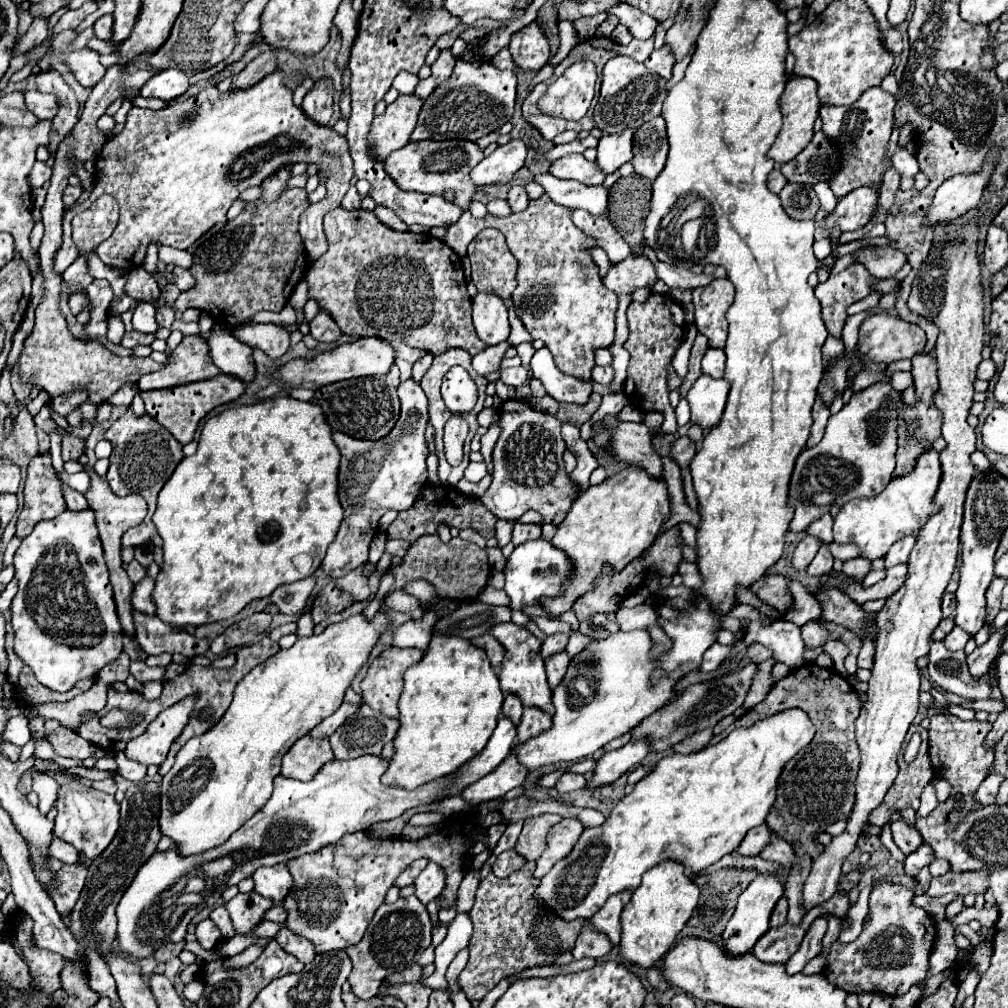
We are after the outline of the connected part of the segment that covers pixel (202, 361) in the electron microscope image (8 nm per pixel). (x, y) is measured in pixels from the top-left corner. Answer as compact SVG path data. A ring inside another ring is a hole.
M184 336L180 346L172 352L172 360L164 370L152 372L138 380L140 390L172 388L196 380L216 376L220 370L208 354L208 344L202 336Z

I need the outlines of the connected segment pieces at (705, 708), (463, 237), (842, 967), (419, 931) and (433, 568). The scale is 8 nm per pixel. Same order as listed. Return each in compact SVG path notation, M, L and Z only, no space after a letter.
M750 662L742 670L726 674L726 676L714 680L714 682L702 682L702 684L694 684L692 688L686 688L686 692L676 702L656 710L652 716L644 718L634 728L632 738L650 736L652 738L652 750L654 752L664 752L672 744L680 742L682 738L686 738L692 732L698 732L698 730L704 730L704 728L714 728L718 720L722 720L724 716L734 714L734 710L744 704L744 698L750 690L750 684L752 684L756 672L758 672L758 664Z
M544 194L538 200L530 200L526 210L506 218L488 214L478 220L470 212L464 212L460 220L448 228L444 242L463 257L472 238L484 228L500 230L520 264L518 286L516 292L512 292L512 300L530 336L544 340L558 370L578 380L590 380L594 350L602 346L608 348L614 340L614 312L618 308L618 296L602 284L598 266L588 254L588 248L596 246L594 240L572 224L568 208L548 200Z
M898 884L876 886L870 894L868 926L854 942L832 944L826 958L824 976L848 994L878 992L888 996L906 994L912 984L924 980L928 972L928 954L934 944L936 926L926 910L912 906L912 896L912 890Z
M416 896L400 898L394 904L382 904L376 910L372 922L368 924L368 930L360 940L360 944L346 948L348 956L352 958L352 974L348 976L352 992L364 1000L376 996L386 976L400 972L418 962L420 954L432 942L430 934L432 930L430 930L428 910L424 904L420 904L420 900L416 900Z
M432 534L420 536L416 542L412 542L410 550L404 556L404 562L400 566L392 566L392 572L396 574L392 590L402 590L402 586L412 578L426 578L436 586L436 592L440 592L440 596L452 596L454 600L462 602L476 600L476 596L486 588L490 566L486 548L480 548L478 544L466 542L458 536L450 542L442 542L438 534Z

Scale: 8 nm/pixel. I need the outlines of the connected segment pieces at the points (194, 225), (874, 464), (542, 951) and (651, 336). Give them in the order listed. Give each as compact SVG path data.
M276 68L272 74L264 76L264 80L250 88L234 88L222 94L218 88L206 88L204 92L190 96L186 102L178 102L164 110L134 106L128 112L124 130L104 144L96 160L93 200L102 194L110 194L120 204L120 220L116 230L96 248L100 260L114 268L132 270L132 266L140 266L144 262L146 246L150 242L160 242L172 248L192 246L216 222L226 222L226 212L232 200L238 198L246 188L262 184L282 166L290 166L294 162L316 164L318 172L326 176L328 198L312 204L300 220L300 236L308 256L312 260L320 258L320 254L324 254L328 248L328 240L322 230L322 218L326 212L340 206L350 180L354 178L354 164L348 138L340 136L330 126L308 118L304 110L292 102L292 92L284 80L286 74Z
M880 380L860 392L854 392L850 402L840 412L830 416L824 438L814 448L802 450L796 460L792 480L790 480L790 490L788 490L788 506L794 506L794 518L790 522L788 532L806 532L812 522L816 522L824 513L830 512L831 506L818 506L811 501L802 500L802 496L800 496L800 492L802 492L800 484L804 480L806 466L812 458L836 456L842 464L856 468L856 472L858 472L856 488L850 488L846 494L838 496L834 500L836 506L844 506L846 502L850 502L854 498L870 498L870 496L876 496L882 492L884 484L888 484L888 480L892 478L892 472L896 466L898 414L904 408L906 408L906 404L902 400L902 392L894 390L890 380Z
M526 862L522 870L504 880L488 874L478 886L476 900L470 910L470 918L474 922L474 934L468 946L470 958L458 976L460 988L470 1002L482 1000L502 978L526 968L554 964L562 952L574 948L582 920L566 922L534 898L536 888L540 886L540 880L534 878L534 868L534 862Z
M650 292L646 302L630 302L628 310L628 328L630 336L624 342L624 348L630 352L628 378L624 382L624 394L642 412L662 412L664 434L676 434L676 414L670 406L670 388L668 388L668 364L672 362L676 350L684 338L684 310L670 296Z

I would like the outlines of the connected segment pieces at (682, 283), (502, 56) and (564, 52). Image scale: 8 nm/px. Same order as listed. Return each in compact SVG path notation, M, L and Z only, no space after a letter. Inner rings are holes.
M644 240L642 246L640 246L640 252L644 256L648 256L648 260L652 260L654 268L656 268L656 274L660 280L664 280L670 288L698 288L698 286L704 286L712 280L712 276L706 276L706 274L692 274L688 268L680 266L680 264L668 264L668 262L660 262L656 258L656 252L648 246L648 242Z
M508 46L506 48L502 48L494 58L490 58L488 60L492 66L496 66L496 68L502 68L502 70L516 70L518 66L516 66L516 62L514 62L514 58L512 58L512 54L510 54L510 50L508 50Z
M563 20L558 23L560 45L557 53L553 56L552 60L548 61L549 64L559 65L570 53L570 51L580 42L579 36L573 23L568 20Z

